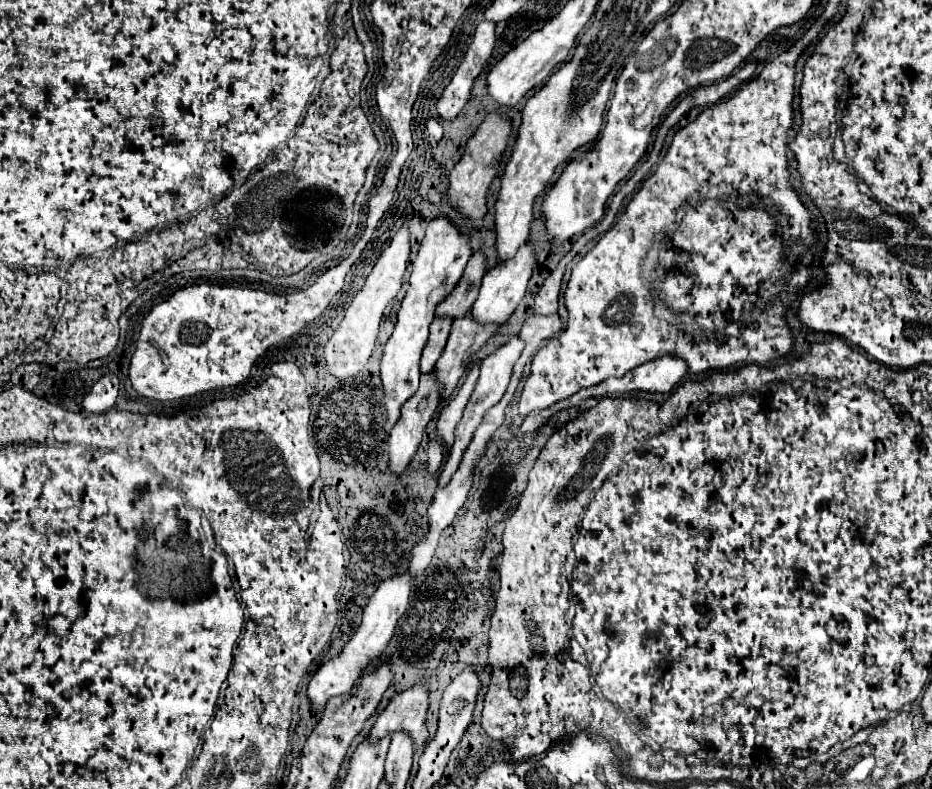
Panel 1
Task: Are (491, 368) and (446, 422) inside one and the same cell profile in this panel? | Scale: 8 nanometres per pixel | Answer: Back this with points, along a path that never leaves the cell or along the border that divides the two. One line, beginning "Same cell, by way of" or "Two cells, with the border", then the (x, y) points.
Two cells, with the border (449, 448), (452, 448), (454, 444), (455, 428), (462, 418), (466, 405), (470, 400), (470, 395), (479, 379), (480, 363)

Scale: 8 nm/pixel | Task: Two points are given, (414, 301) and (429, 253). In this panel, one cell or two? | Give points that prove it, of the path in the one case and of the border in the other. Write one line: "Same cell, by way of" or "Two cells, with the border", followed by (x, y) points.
Same cell, by way of (420, 277)

